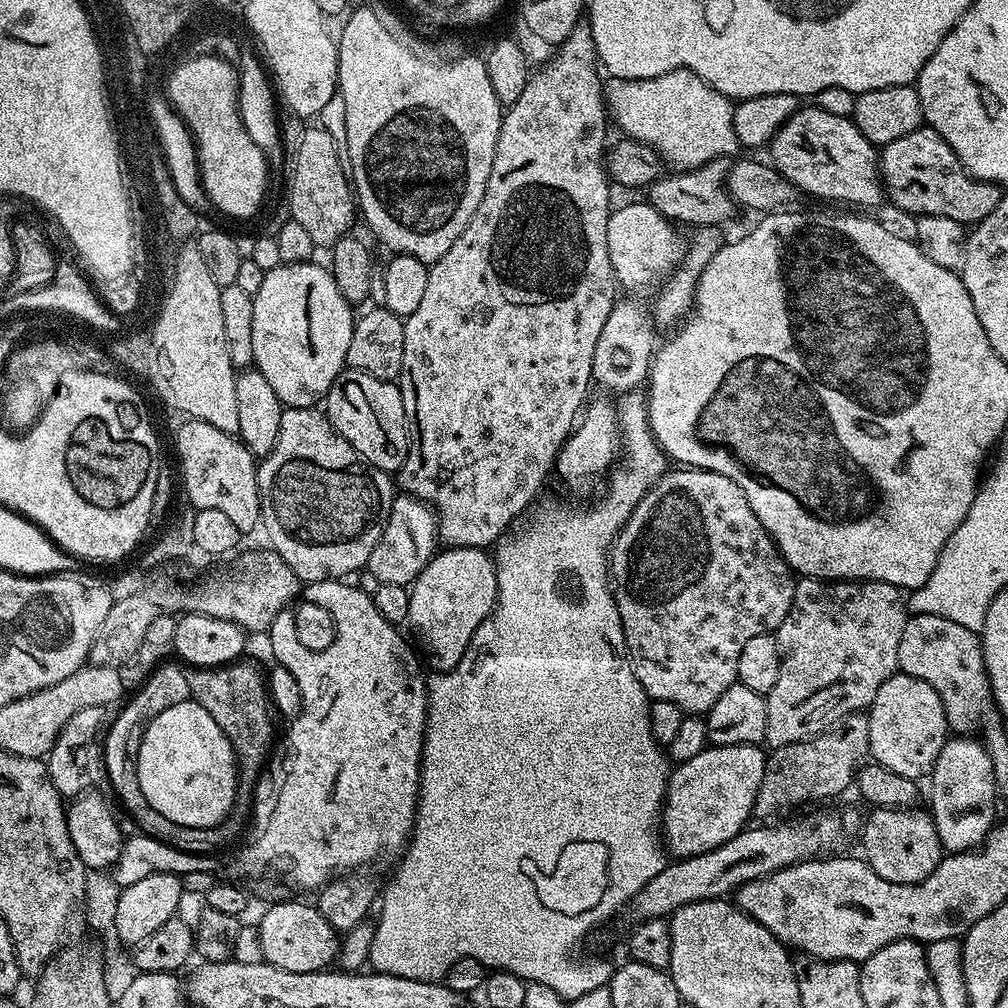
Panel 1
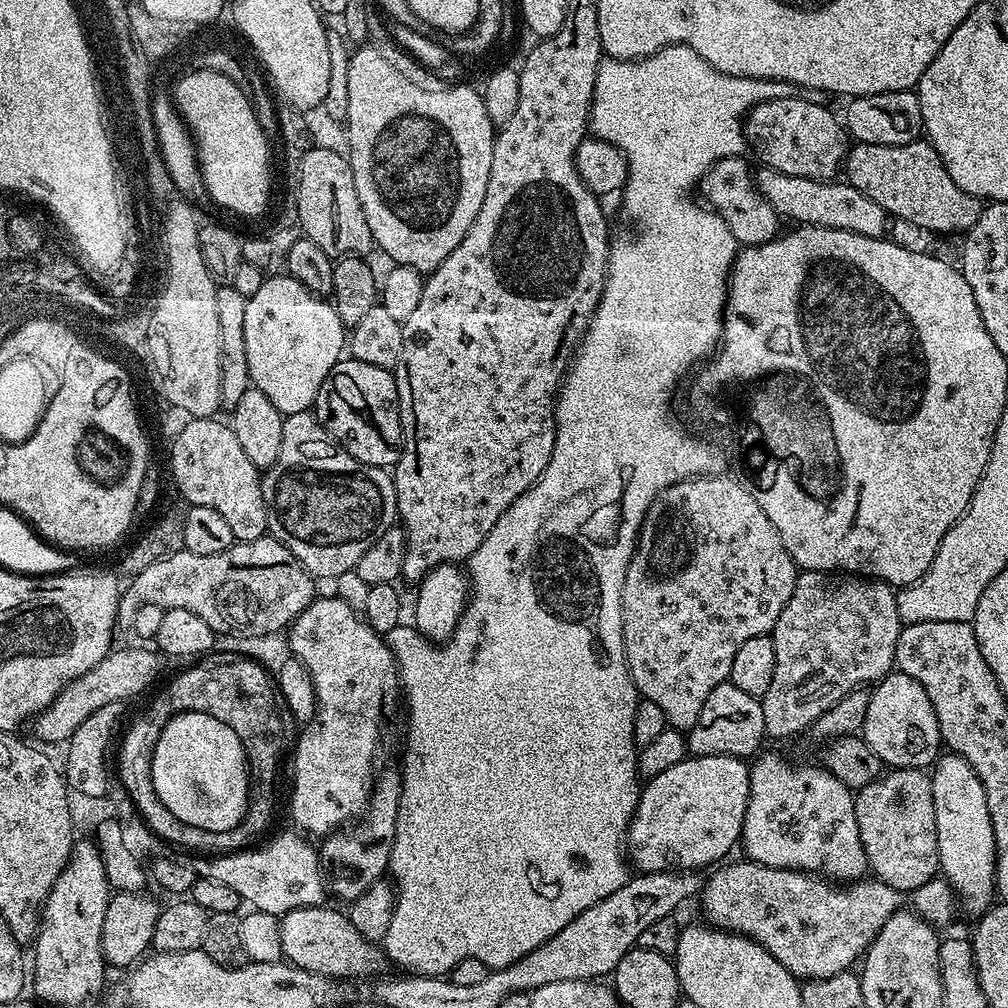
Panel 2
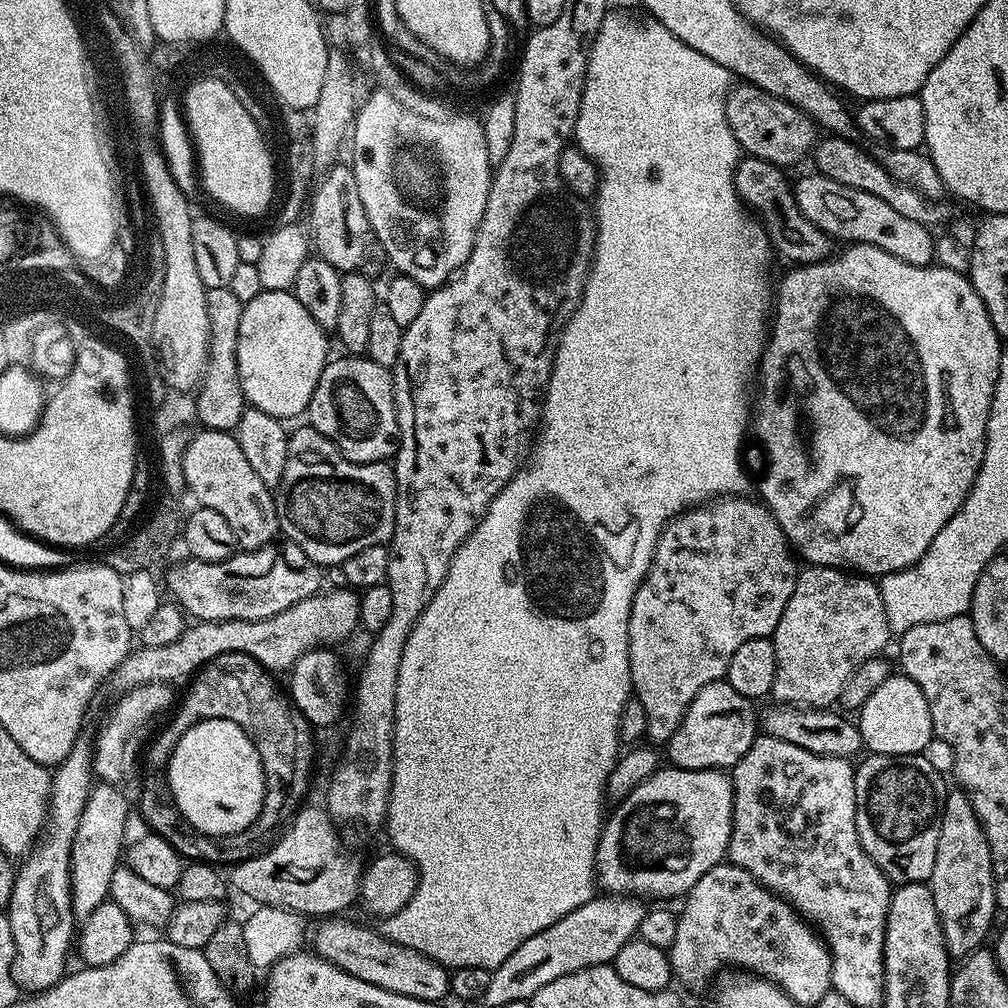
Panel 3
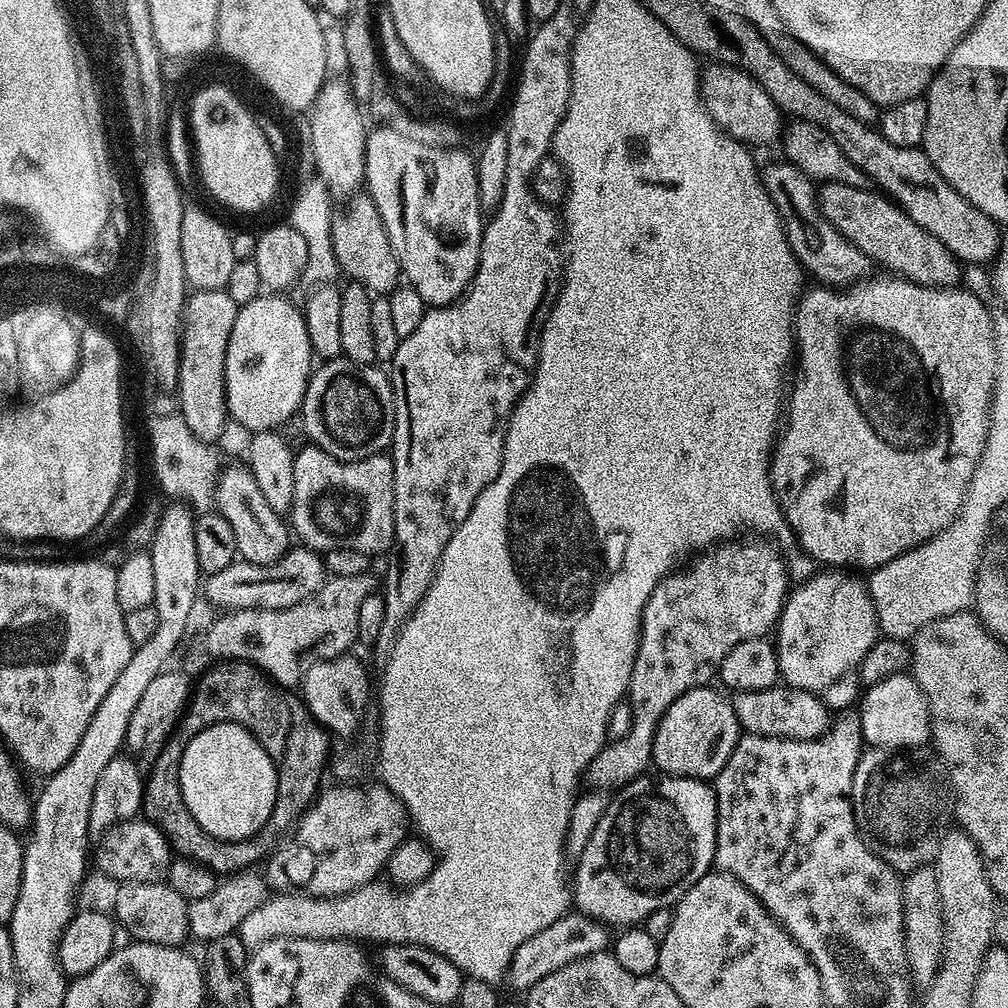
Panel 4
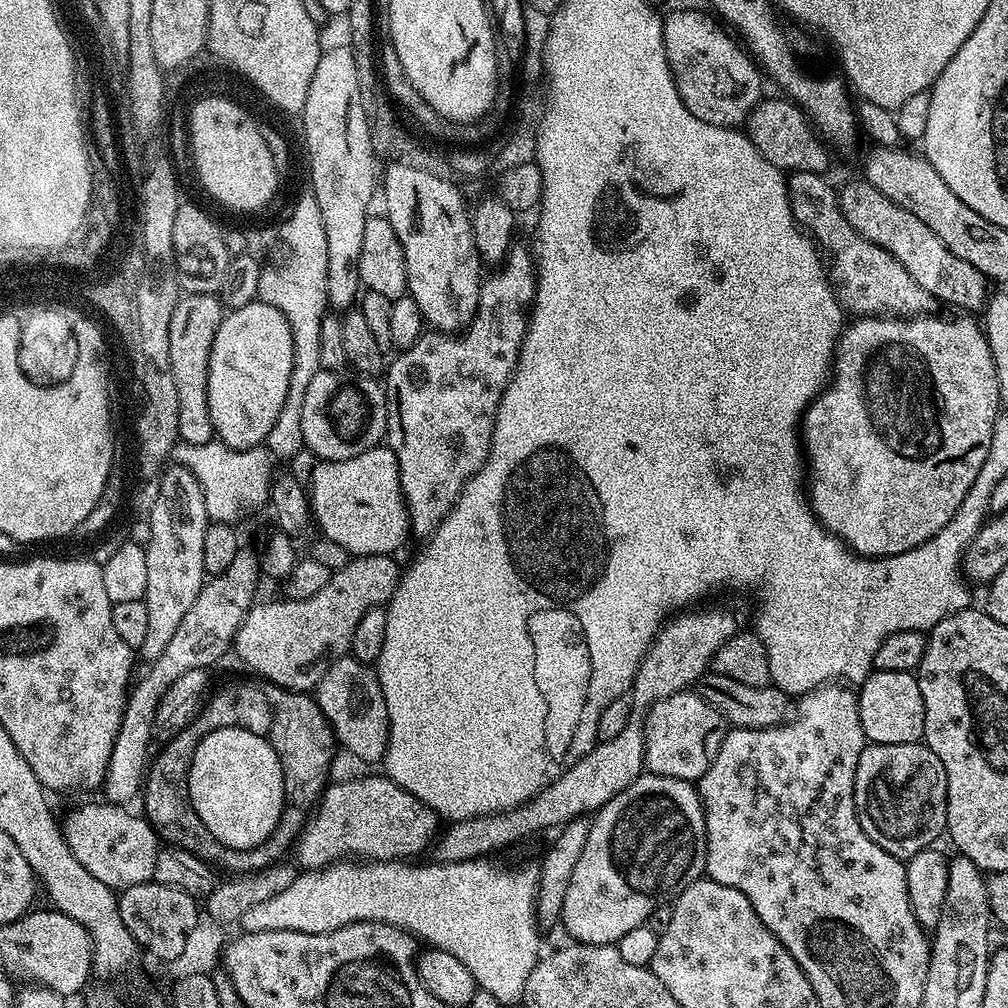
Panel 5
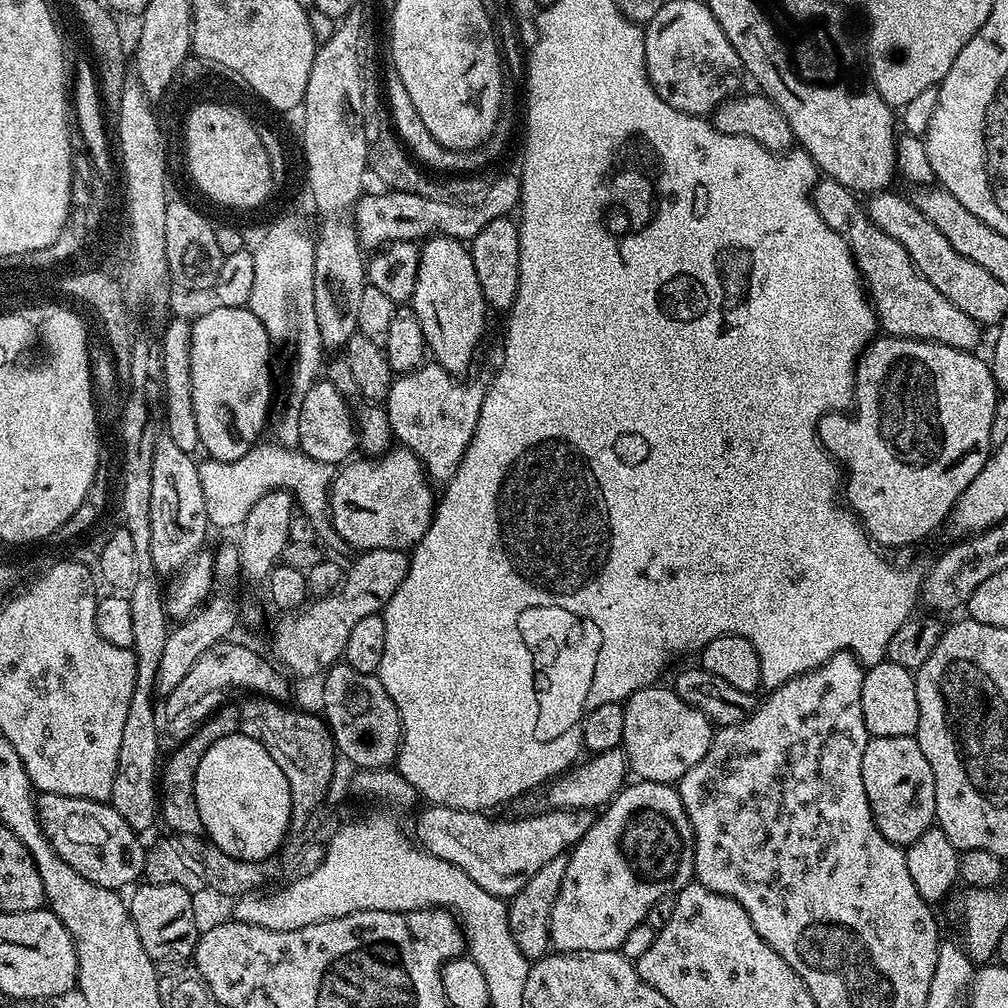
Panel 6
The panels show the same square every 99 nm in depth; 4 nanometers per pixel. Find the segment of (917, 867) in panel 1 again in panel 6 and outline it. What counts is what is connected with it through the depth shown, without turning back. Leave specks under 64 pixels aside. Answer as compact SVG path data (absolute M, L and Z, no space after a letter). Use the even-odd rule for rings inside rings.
M915 736L871 737L866 754L862 754L862 786L866 786L866 798L882 838L907 846L933 827L936 818L934 770L930 770L930 762L926 762L926 754L922 754L922 746L918 746Z

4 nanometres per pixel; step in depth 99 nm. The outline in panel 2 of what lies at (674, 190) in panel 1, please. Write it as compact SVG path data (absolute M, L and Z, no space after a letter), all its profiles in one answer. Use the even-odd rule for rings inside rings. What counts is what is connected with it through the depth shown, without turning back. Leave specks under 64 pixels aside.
M727 156L714 161L698 188L699 195L700 192L704 195L702 197L703 203L711 206L724 219L726 226L730 226L737 245L740 246L770 242L781 231L780 224L782 225L781 216L770 206L770 202L758 190L753 165L748 165L746 161L747 159L744 156Z

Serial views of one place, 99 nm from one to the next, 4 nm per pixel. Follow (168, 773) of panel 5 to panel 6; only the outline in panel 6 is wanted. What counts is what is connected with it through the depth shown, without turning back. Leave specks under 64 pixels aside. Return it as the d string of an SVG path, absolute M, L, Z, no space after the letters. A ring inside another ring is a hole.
M220 708L211 713L191 734L183 737L180 744L172 753L167 753L160 770L160 816L169 824L173 833L184 838L196 838L204 831L202 818L196 809L196 795L194 794L194 782L198 774L198 762L202 762L202 754L210 750L218 738L235 733L240 726L241 709Z

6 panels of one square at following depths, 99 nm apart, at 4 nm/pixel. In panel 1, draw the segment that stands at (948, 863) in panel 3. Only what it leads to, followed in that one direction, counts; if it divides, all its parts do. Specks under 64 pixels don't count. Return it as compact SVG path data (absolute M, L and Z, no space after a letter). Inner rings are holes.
M957 735L944 741L932 767L932 808L930 815L945 853L971 852L988 836L996 816L996 779L990 754L979 739Z

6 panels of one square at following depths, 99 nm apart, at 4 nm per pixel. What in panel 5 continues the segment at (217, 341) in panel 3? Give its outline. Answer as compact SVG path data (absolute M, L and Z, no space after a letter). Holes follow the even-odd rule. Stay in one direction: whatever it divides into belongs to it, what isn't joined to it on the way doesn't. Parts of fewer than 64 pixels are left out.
M190 292L181 295L170 317L170 370L174 374L174 386L178 386L178 430L180 440L194 446L210 443L216 435L214 422L210 420L208 371L210 346L214 346L214 334L225 315L219 295Z

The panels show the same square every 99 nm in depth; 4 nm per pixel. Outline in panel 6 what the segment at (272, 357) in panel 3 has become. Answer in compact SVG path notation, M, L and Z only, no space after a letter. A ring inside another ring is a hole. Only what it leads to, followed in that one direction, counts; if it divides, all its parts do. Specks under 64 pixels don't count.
M212 306L209 312L201 314L197 320L191 321L192 337L190 338L190 386L194 390L194 418L198 421L198 438L200 448L206 452L211 459L222 462L234 462L235 459L242 458L243 455L261 439L260 431L264 428L264 423L268 420L268 407L272 404L272 372L268 367L272 364L272 349L274 343L267 336L265 326L251 313L247 306L242 308L221 308Z

